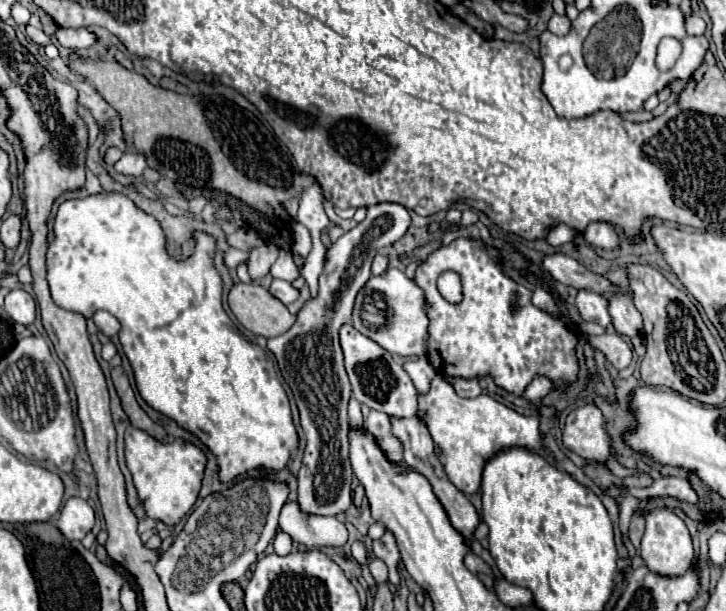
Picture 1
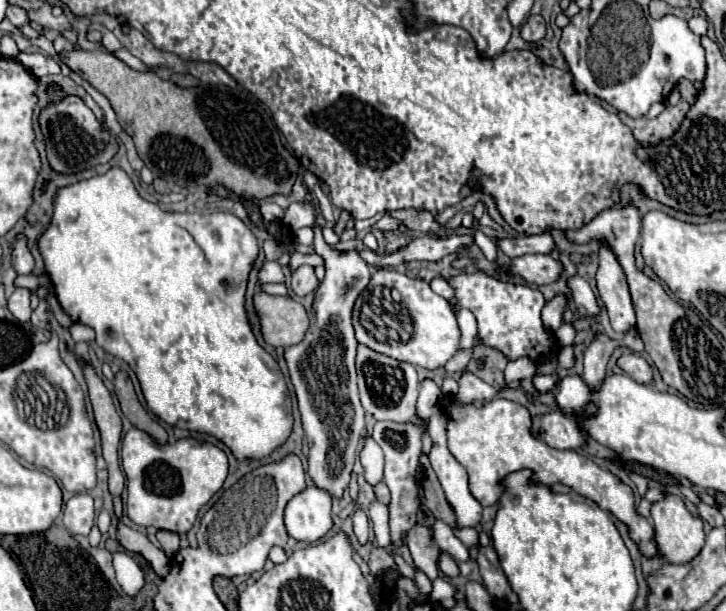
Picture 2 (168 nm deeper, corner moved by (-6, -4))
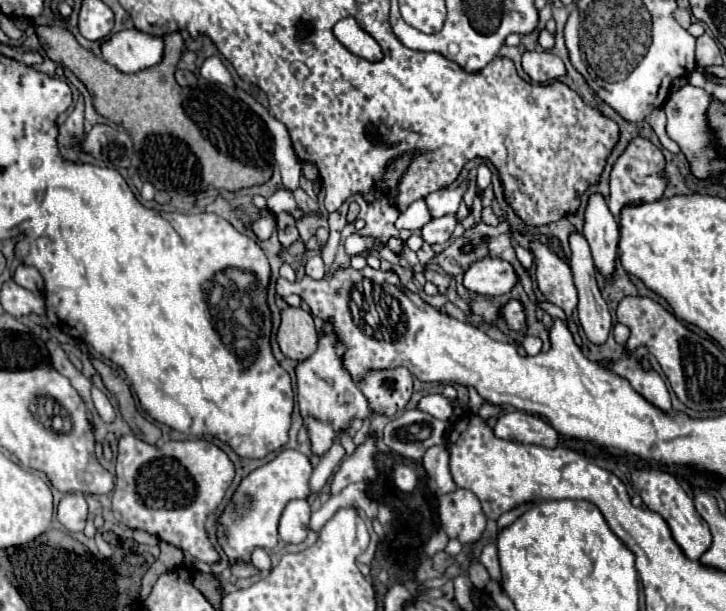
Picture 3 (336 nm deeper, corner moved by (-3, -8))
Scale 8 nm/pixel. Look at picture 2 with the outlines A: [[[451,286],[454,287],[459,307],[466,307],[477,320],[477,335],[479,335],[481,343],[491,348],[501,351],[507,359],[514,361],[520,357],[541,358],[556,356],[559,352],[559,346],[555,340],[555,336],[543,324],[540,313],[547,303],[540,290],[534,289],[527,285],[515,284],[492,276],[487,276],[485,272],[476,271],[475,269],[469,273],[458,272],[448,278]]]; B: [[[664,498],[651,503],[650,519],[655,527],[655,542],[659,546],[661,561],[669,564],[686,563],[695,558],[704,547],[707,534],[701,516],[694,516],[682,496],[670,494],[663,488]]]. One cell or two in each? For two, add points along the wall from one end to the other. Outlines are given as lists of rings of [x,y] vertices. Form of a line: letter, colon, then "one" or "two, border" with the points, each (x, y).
A: one
B: one

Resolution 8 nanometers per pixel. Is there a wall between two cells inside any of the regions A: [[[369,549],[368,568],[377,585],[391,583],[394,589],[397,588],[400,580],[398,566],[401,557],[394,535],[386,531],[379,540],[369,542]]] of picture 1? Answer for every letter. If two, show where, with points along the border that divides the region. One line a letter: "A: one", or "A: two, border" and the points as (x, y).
A: two, border (370, 556), (378, 557), (385, 564), (388, 571), (388, 582)

